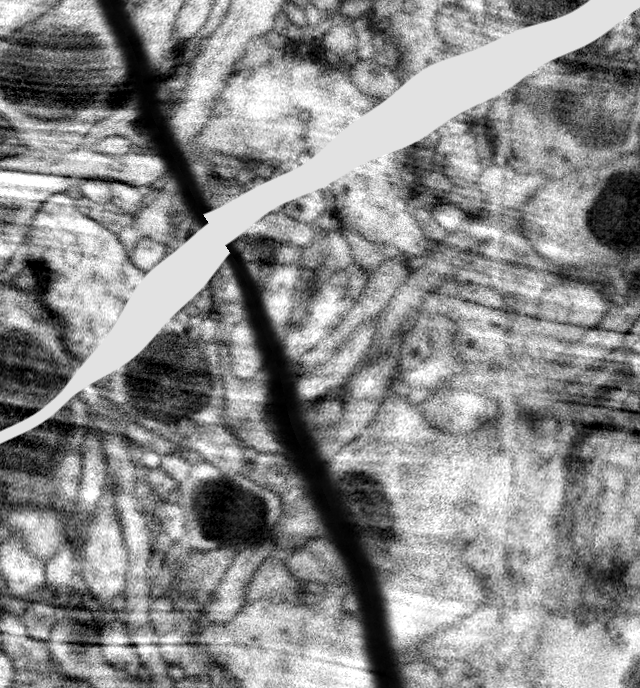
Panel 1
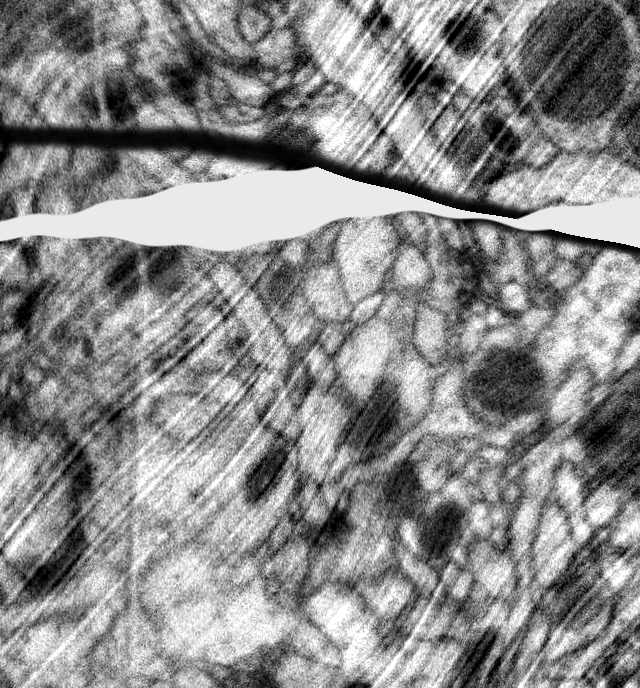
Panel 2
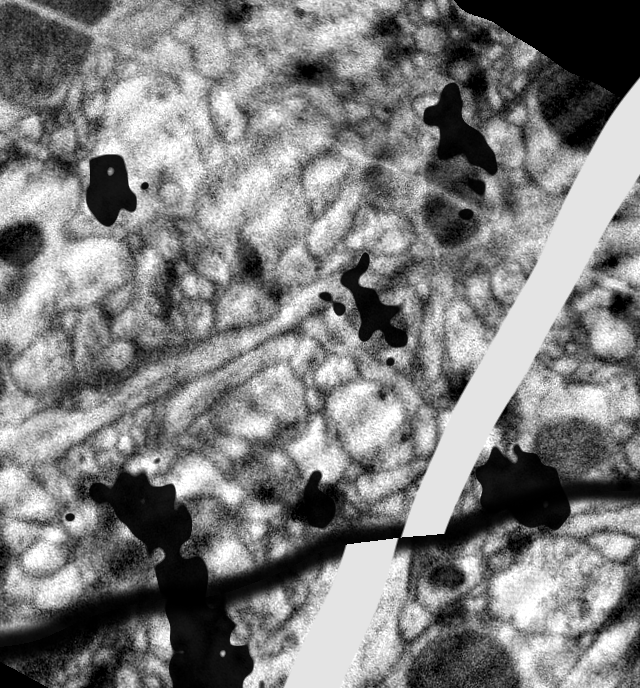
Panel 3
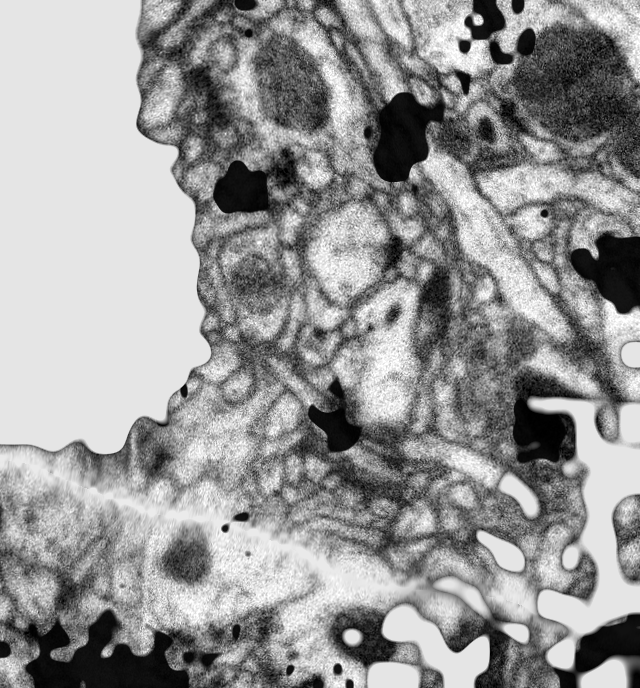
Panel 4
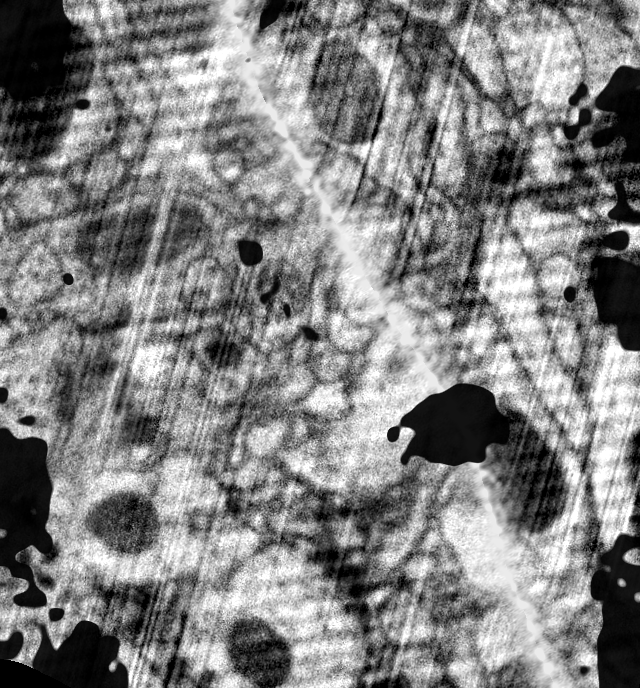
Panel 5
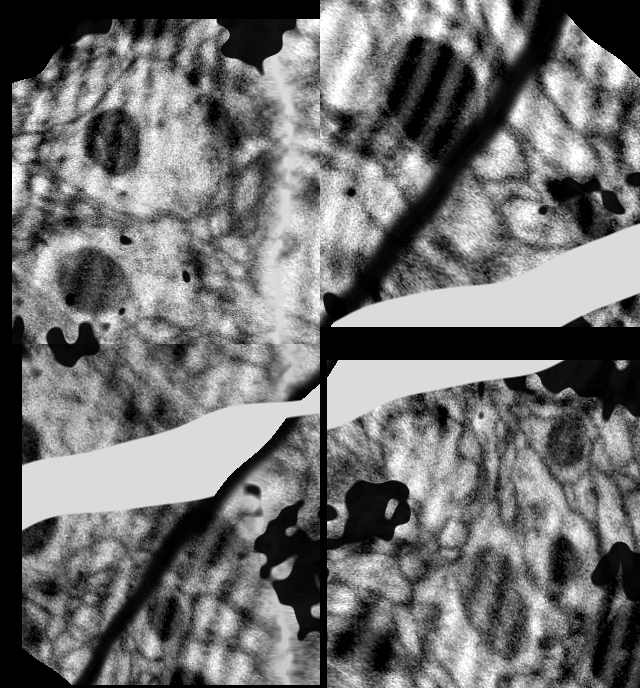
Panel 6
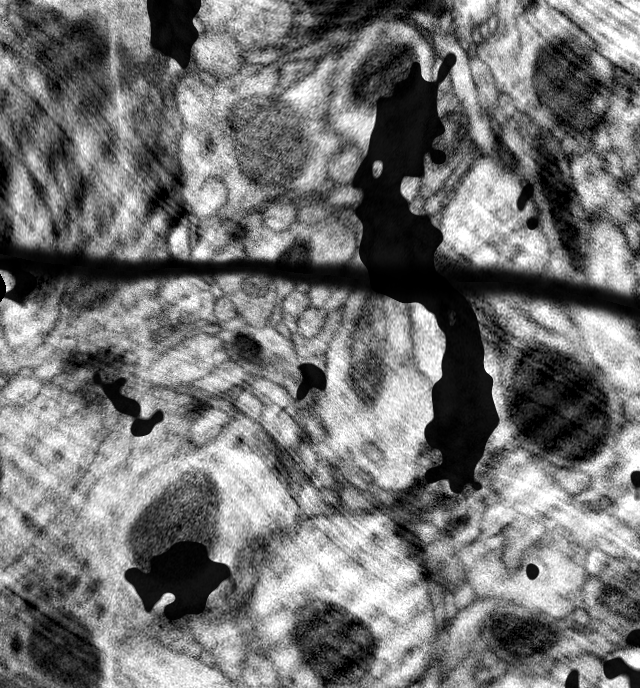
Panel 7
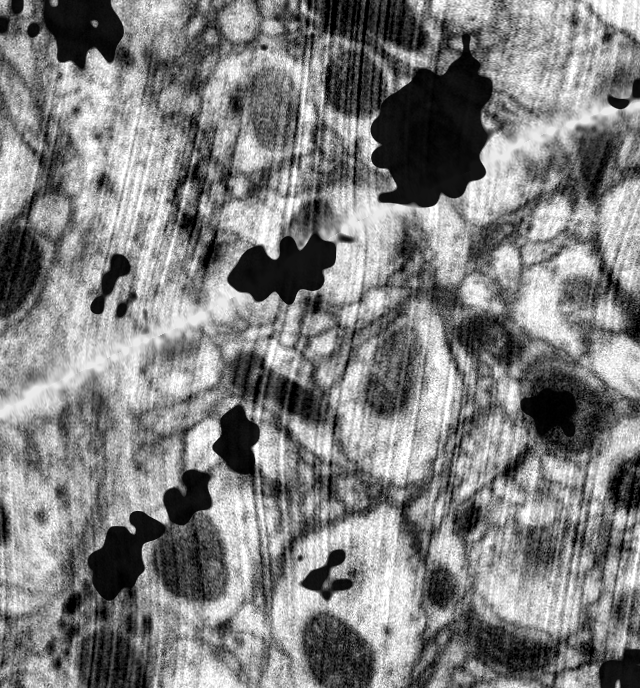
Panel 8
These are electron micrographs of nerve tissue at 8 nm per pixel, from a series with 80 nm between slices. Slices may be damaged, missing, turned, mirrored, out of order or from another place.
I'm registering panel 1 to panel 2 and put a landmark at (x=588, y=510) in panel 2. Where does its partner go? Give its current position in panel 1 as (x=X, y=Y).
(x=64, y=528)

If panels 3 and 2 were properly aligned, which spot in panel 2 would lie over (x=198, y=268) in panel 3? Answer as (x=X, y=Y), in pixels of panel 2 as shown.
(x=297, y=512)

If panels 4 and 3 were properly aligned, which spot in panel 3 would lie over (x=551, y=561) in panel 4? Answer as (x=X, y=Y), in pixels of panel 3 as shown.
(x=20, y=488)

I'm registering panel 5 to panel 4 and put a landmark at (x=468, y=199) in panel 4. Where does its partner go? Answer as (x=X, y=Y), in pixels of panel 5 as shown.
(x=499, y=234)

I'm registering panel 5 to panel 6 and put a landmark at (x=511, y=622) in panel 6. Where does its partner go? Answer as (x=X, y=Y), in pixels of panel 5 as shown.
(x=351, y=67)

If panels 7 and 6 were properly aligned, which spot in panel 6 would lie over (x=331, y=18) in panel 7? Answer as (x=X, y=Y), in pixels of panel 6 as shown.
(x=591, y=657)

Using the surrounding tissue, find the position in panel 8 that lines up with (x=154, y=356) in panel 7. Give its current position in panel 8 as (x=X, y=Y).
(x=134, y=372)

